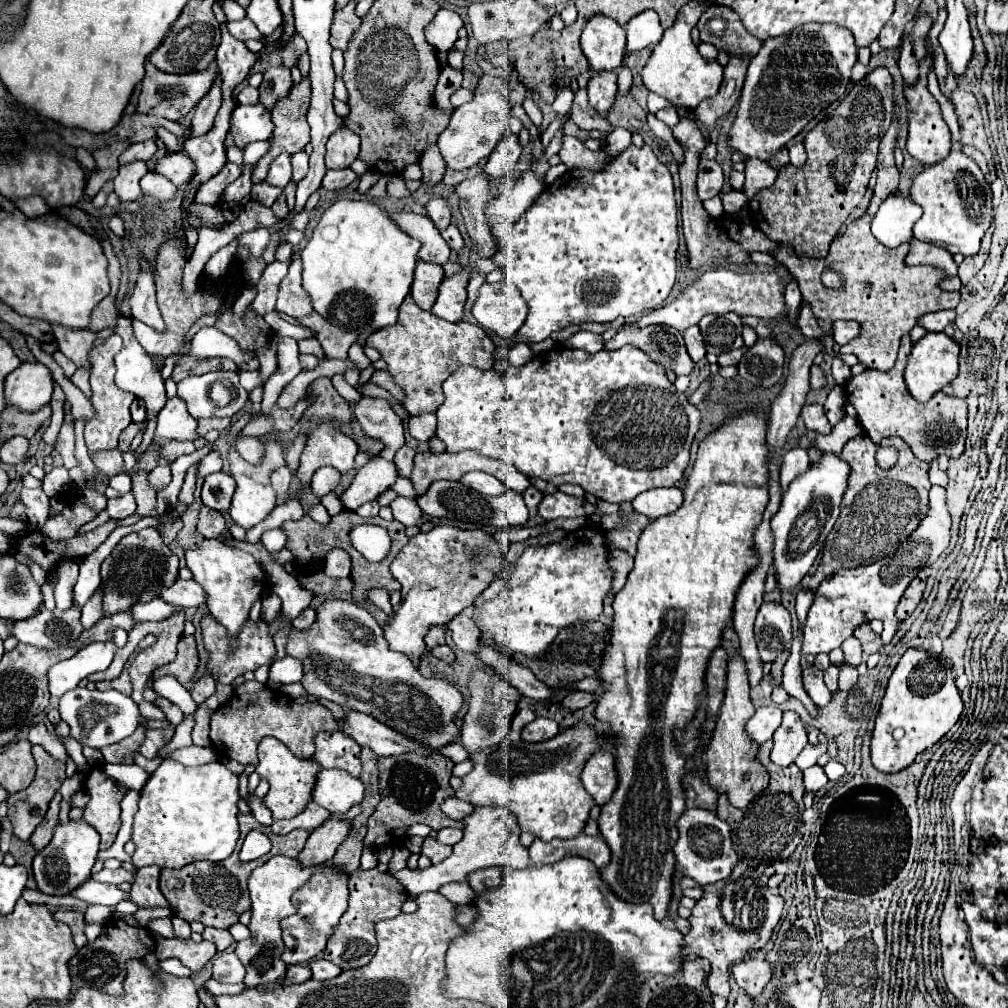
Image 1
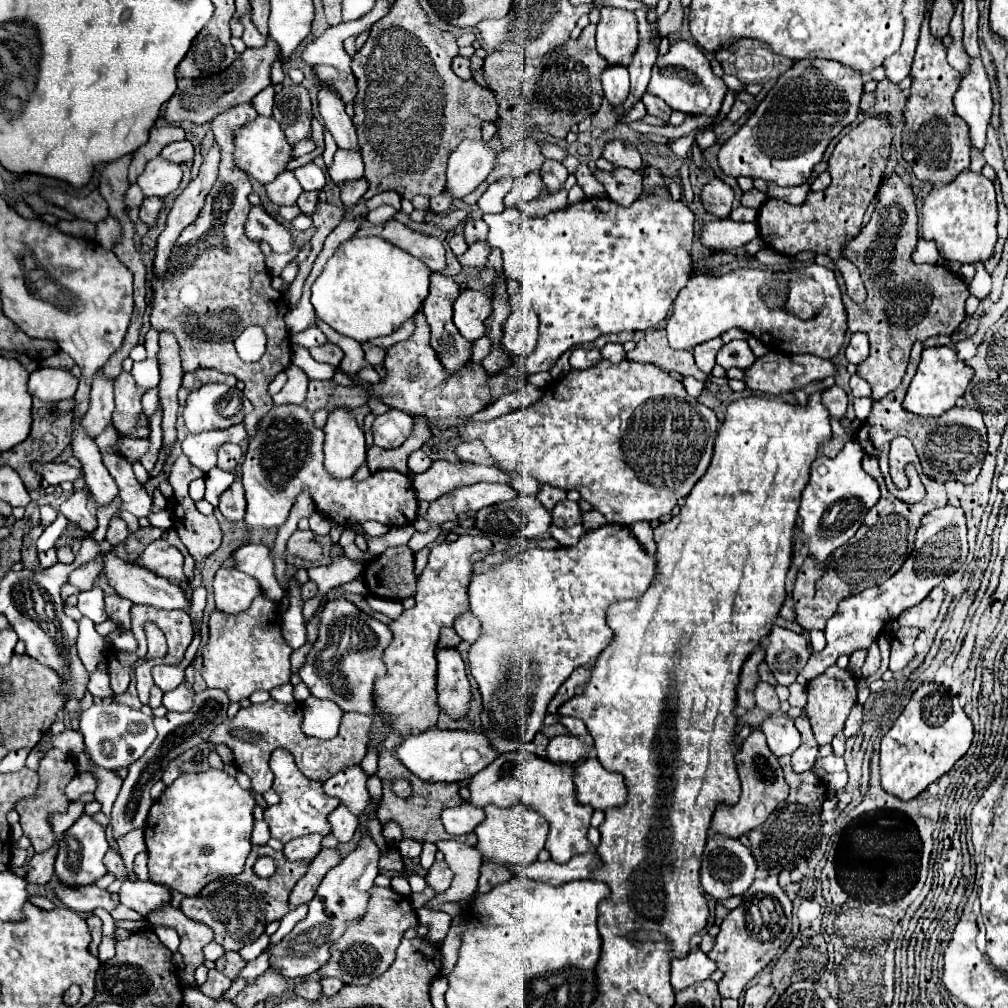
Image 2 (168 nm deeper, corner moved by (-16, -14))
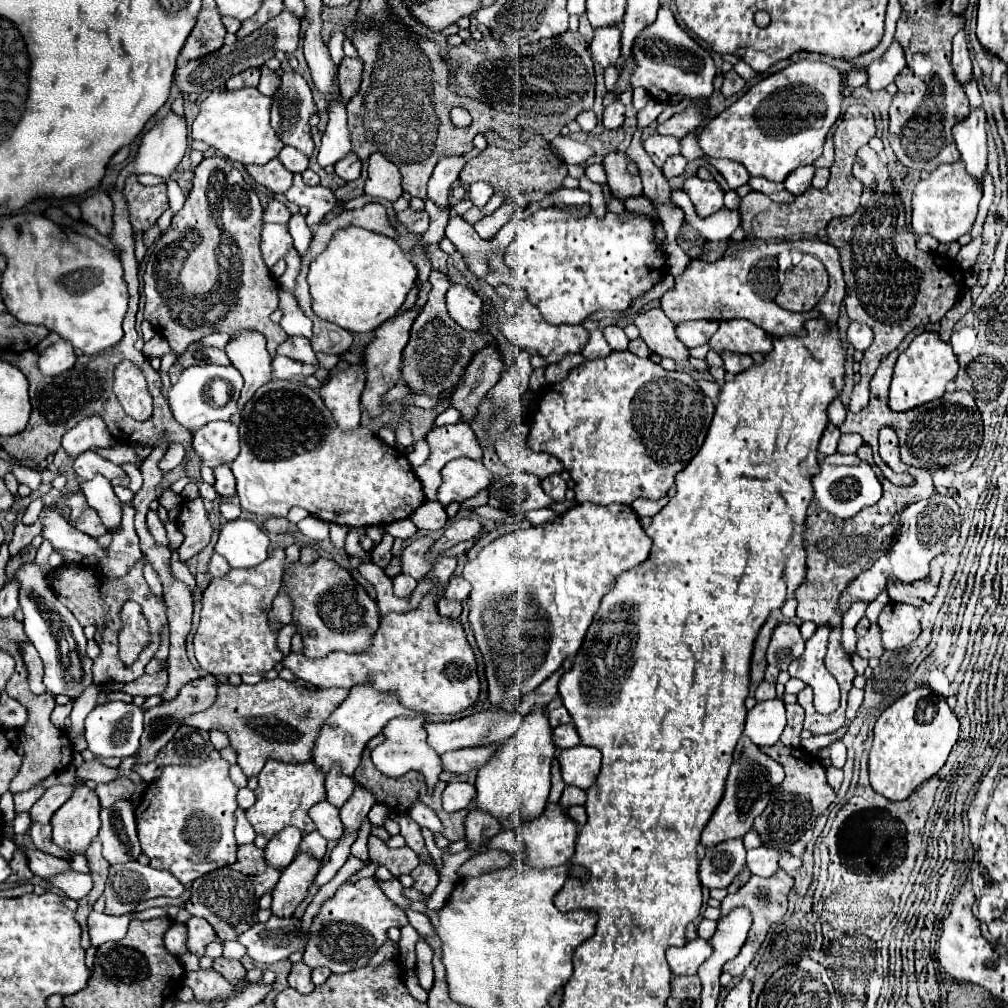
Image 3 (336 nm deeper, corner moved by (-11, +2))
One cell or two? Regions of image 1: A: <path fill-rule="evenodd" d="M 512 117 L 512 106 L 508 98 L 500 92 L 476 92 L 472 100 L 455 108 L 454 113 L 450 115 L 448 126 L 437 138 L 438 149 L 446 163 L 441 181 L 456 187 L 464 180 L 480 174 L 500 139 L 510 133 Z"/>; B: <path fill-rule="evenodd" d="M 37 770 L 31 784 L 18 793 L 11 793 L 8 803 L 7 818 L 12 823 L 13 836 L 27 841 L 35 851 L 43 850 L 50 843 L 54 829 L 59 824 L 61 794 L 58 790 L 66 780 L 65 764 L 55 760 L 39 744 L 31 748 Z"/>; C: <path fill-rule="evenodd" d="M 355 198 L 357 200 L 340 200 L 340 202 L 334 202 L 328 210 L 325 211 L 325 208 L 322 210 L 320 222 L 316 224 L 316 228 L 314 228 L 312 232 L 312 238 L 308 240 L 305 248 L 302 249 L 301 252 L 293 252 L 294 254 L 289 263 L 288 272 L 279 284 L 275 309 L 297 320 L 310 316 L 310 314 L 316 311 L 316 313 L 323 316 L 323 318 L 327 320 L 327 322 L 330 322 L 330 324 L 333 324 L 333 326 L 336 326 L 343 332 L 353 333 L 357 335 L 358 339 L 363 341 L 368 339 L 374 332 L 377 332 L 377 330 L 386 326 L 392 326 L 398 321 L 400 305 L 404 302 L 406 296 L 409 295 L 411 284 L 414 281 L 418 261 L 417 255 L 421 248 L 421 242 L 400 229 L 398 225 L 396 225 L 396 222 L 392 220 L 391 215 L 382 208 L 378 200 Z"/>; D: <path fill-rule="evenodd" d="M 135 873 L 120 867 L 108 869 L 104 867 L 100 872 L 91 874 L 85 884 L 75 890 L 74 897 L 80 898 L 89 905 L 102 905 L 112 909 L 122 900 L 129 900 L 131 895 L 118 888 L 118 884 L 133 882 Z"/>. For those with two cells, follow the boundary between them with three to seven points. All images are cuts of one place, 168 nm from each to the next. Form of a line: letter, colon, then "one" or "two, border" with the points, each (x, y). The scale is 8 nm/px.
A: two, border (485, 160), (483, 159), (463, 169), (446, 167)
B: two, border (57, 790), (49, 801), (43, 819), (33, 830), (28, 841)
C: two, border (301, 252), (301, 285), (308, 294), (311, 306), (315, 310)
D: two, border (91, 878), (100, 882), (113, 882), (117, 885)

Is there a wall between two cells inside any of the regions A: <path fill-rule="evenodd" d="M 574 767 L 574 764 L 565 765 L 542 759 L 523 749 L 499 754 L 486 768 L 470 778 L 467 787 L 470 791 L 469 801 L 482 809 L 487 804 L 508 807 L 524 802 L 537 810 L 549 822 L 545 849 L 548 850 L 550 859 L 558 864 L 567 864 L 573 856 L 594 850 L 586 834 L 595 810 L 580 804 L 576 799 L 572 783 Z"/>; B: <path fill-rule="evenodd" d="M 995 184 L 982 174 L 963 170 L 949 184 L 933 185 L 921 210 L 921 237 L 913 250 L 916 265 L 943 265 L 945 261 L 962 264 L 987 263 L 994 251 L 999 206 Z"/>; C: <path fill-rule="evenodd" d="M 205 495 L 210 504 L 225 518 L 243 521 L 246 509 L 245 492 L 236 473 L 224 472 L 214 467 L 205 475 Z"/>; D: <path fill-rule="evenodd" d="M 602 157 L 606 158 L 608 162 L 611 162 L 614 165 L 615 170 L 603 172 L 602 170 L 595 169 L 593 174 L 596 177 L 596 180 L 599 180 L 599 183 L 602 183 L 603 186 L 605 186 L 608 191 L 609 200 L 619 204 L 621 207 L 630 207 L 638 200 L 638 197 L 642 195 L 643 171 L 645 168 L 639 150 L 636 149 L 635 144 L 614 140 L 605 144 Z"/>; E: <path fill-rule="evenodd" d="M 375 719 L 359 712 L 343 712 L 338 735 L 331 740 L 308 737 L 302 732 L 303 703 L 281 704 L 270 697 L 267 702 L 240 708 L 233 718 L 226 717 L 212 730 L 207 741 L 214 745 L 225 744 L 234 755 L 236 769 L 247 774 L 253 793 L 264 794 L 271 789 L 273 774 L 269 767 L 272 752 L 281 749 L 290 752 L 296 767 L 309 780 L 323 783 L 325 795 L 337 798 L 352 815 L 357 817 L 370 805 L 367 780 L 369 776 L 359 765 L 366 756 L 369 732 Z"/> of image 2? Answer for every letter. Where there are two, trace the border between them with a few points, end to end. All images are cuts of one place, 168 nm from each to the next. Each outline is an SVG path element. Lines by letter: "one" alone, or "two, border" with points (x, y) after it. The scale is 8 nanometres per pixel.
A: one
B: two, border (920, 237), (931, 240), (935, 244), (939, 255), (945, 260)
C: two, border (238, 476), (219, 496), (217, 506)
D: two, border (615, 168), (627, 167), (630, 170), (642, 173)
E: two, border (358, 765), (344, 767), (322, 782)

